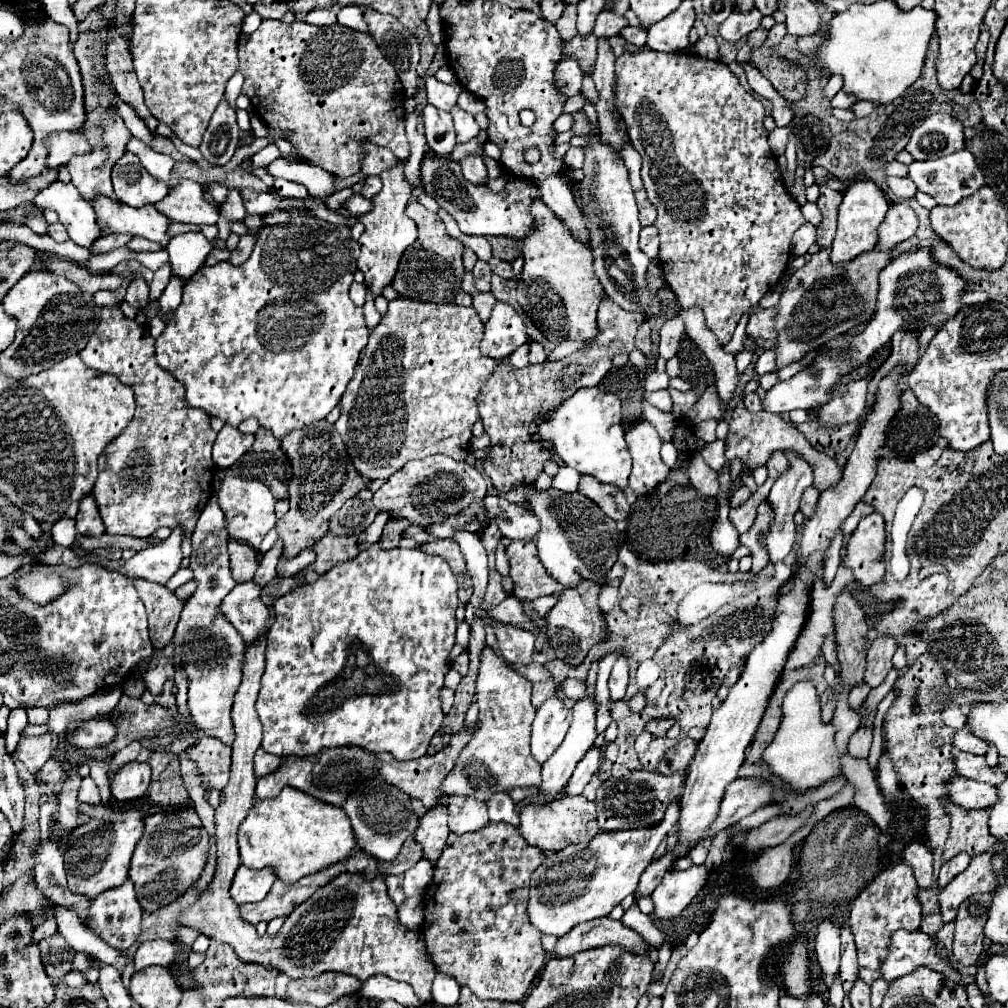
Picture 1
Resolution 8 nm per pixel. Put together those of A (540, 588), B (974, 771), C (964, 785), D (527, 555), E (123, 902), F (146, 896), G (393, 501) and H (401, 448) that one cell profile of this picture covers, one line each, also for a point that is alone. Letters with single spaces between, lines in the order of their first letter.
A D
B
C
E
F
G
H

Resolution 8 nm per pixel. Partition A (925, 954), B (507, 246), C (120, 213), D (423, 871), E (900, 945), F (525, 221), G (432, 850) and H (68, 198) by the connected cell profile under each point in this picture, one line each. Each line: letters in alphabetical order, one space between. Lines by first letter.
A E
B
C
D
F
G
H

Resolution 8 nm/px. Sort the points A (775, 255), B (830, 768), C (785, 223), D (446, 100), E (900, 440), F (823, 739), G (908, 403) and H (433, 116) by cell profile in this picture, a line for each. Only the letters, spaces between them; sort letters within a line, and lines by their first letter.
A C
B F
D
E G
H

